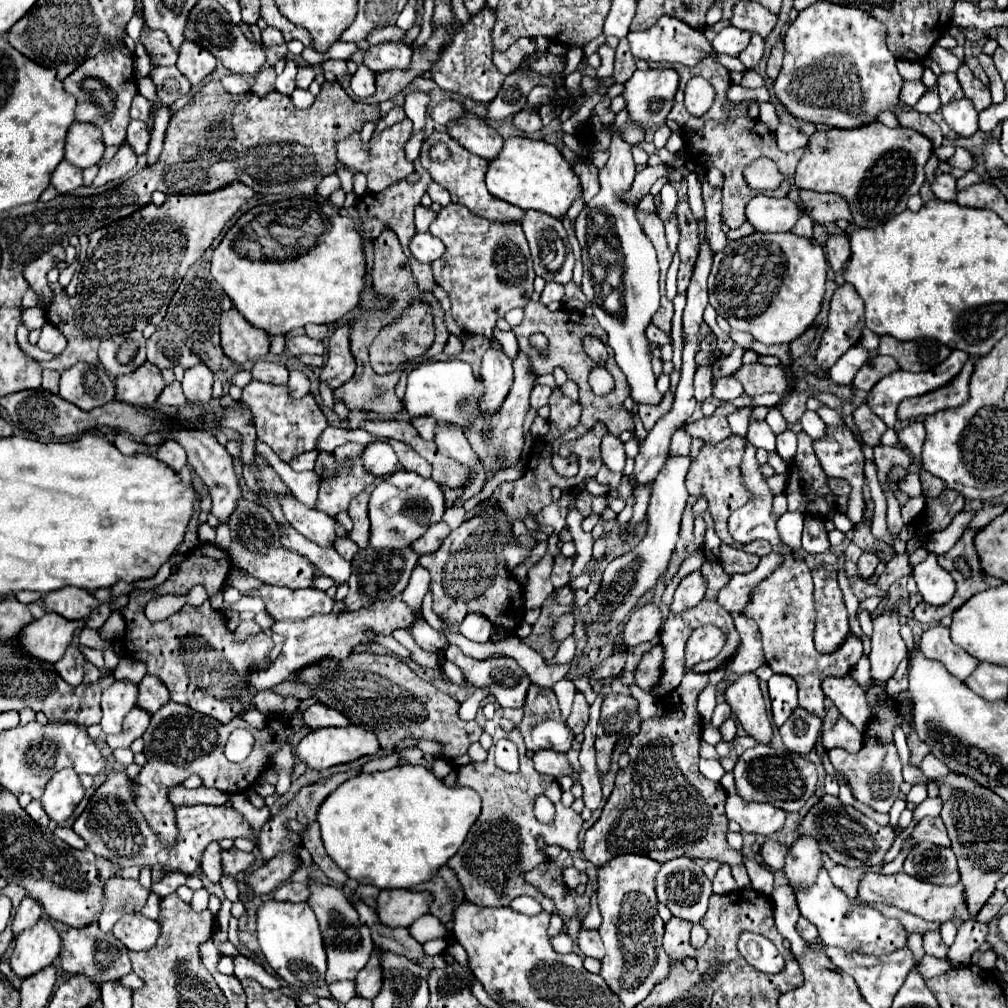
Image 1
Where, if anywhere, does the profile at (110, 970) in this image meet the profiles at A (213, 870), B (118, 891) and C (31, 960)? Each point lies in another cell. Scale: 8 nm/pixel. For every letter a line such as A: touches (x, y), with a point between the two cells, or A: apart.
A: apart
B: touches (102, 929)
C: touches (58, 935)

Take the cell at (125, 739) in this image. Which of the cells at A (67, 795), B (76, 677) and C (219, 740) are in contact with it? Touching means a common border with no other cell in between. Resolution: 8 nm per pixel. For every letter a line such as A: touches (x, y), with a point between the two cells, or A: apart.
A: apart
B: apart
C: touches (148, 726)

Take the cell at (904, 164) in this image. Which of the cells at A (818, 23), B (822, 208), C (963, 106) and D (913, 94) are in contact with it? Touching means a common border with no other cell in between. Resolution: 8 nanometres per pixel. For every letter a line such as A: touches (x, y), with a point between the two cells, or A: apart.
A: touches (848, 129)
B: touches (832, 193)
C: apart
D: apart

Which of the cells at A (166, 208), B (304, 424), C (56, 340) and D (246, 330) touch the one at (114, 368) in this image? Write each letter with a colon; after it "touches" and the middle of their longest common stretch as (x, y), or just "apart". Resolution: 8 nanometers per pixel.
A: touches (109, 337)
B: apart
C: apart
D: apart

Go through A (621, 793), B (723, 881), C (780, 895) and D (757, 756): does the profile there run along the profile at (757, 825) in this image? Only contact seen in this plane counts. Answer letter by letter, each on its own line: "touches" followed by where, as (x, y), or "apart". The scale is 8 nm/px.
A: touches (724, 809)
B: apart
C: apart
D: touches (762, 802)

